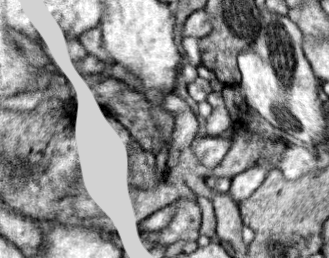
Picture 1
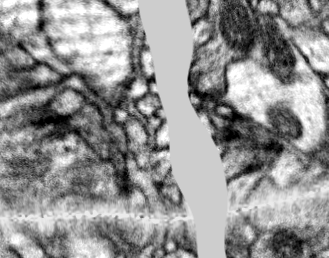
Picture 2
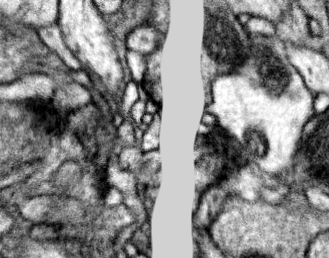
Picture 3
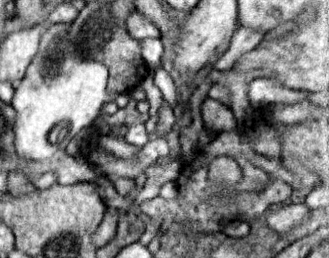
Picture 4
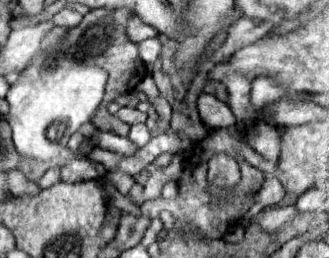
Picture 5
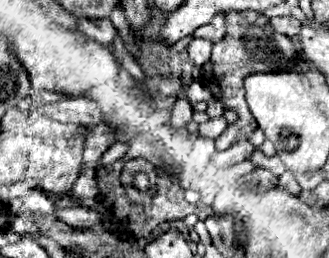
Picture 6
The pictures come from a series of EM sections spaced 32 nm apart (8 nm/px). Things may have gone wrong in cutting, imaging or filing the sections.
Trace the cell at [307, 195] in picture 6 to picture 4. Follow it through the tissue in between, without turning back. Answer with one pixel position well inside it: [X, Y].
[18, 180]

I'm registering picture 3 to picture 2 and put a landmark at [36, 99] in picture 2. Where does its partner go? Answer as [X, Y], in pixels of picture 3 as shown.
[43, 84]

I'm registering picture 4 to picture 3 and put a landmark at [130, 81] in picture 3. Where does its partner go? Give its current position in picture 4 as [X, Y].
[163, 69]

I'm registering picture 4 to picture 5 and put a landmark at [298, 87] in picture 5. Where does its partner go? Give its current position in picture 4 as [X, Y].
[291, 86]

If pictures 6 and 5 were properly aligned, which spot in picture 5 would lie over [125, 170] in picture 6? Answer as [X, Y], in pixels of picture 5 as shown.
[236, 172]

